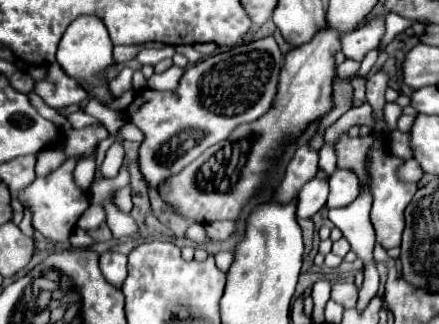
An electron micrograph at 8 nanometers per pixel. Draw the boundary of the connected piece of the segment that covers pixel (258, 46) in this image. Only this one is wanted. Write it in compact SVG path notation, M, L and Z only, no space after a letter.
M273 36L241 42L233 46L227 52L219 52L209 56L207 60L197 62L195 66L189 66L179 80L179 88L173 92L157 92L151 88L139 90L135 94L133 102L123 110L131 124L135 124L143 134L143 142L139 146L139 170L151 188L159 188L163 180L179 174L189 162L193 162L205 148L217 144L219 140L225 140L237 126L253 122L261 118L273 104L273 98L277 94L277 80L281 72L283 56L279 52L277 42Z

